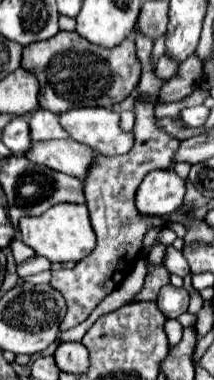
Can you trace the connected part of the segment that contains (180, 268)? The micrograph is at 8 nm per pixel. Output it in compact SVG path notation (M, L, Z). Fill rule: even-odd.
M167 247L167 249L165 249L163 265L165 265L165 269L167 269L169 273L173 273L173 275L181 275L181 277L185 277L185 275L189 273L189 265L187 265L183 253L177 251L175 247Z

